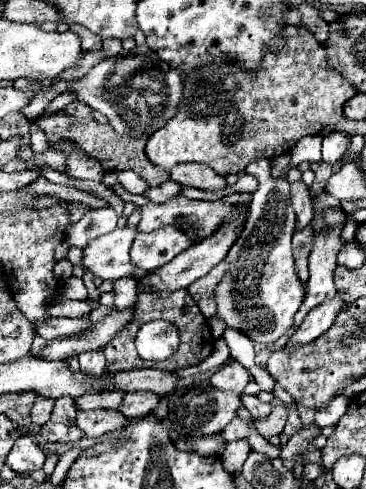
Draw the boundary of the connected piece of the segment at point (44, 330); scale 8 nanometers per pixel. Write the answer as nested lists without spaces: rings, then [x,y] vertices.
[[[49,318],[47,322],[37,324],[39,336],[45,340],[55,340],[63,336],[75,336],[83,334],[91,326],[89,320],[69,320],[69,318]]]

